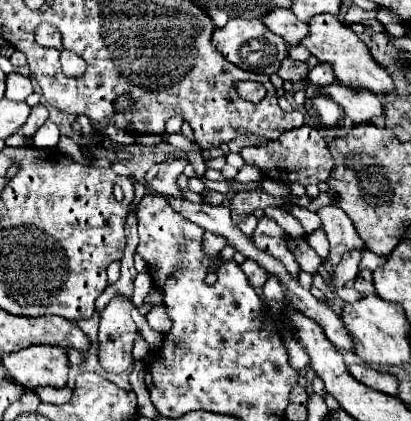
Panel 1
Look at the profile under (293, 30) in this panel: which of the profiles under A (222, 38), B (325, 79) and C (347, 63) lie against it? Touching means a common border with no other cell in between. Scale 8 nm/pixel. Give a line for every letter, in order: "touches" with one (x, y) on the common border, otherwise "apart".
A: touches (275, 33)
B: apart
C: touches (307, 35)

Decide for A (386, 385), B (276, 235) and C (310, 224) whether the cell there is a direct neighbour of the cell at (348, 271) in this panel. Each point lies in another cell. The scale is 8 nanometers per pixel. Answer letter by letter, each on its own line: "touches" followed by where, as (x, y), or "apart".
A: apart
B: apart
C: apart

